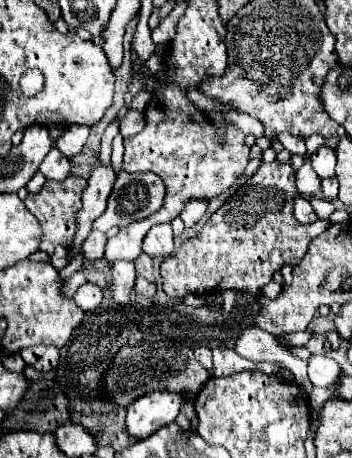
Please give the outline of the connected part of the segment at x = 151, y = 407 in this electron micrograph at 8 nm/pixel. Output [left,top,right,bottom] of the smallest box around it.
[127,391,185,439]

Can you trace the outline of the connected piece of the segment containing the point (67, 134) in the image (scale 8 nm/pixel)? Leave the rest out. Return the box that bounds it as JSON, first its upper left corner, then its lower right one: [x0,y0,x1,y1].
[53,127,89,157]

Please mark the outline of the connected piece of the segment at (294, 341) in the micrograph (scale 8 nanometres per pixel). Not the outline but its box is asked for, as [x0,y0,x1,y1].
[277,331,311,346]

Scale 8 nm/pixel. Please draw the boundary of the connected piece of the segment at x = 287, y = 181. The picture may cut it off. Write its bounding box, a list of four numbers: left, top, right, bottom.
[161,163,331,299]

